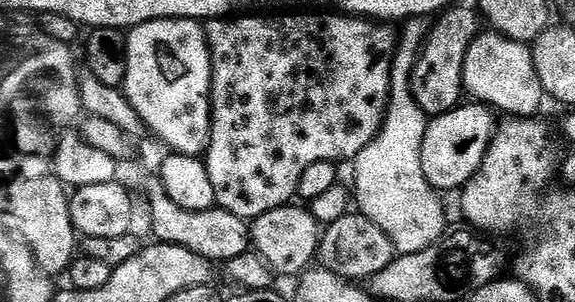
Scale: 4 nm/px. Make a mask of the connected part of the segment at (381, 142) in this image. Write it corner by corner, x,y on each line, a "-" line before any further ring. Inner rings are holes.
410,17
400,26
395,41
393,68
389,70
389,104
377,136
355,158
353,185
356,208
375,227
387,231
387,239
396,247
398,254
423,251
439,240
445,232
445,209
441,206
438,190
427,183
421,166
421,140
425,138
424,128
412,129
413,117
405,108
410,108
409,76
413,64
424,45
431,28
424,17
-
357,188
357,193
356,189

